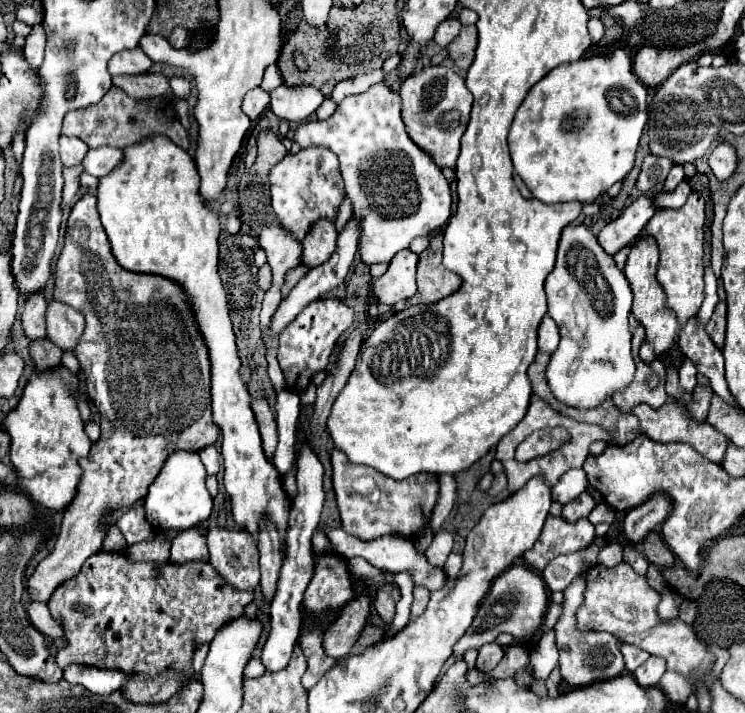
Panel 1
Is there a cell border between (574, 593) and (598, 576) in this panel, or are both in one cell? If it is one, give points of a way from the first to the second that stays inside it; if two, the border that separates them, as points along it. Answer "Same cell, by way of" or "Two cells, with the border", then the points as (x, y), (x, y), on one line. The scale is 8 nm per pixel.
Two cells, with the border (592, 565), (590, 571), (587, 571), (586, 574), (586, 593), (584, 594), (583, 604), (578, 608), (578, 611), (575, 615), (578, 621)

